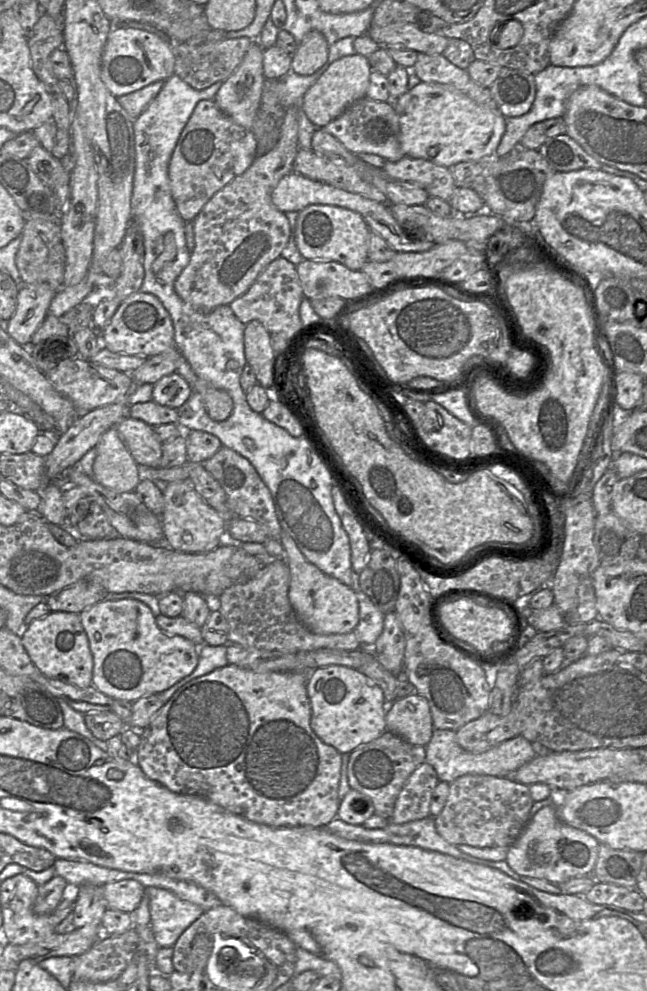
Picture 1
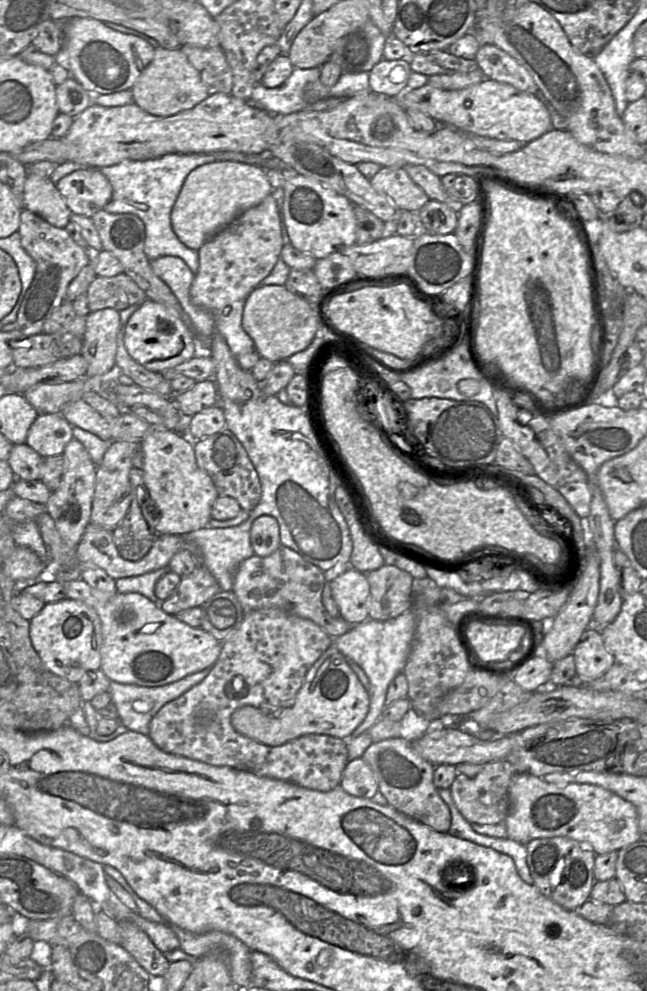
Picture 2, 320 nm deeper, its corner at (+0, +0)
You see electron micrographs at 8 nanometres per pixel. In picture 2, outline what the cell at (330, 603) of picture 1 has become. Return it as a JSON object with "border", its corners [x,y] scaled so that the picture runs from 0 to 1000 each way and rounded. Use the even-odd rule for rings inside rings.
{"border":[[[539,573],[512,587],[512,597],[526,622],[543,631],[570,625],[572,591],[566,579]]]}

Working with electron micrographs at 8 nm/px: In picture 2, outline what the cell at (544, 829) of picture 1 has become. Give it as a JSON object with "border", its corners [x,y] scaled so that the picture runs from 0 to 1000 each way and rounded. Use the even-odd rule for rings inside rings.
{"border":[[[876,845],[830,846],[816,850],[815,872],[825,892],[844,905],[875,918],[890,919],[912,907],[920,891],[921,861],[907,852]]]}

